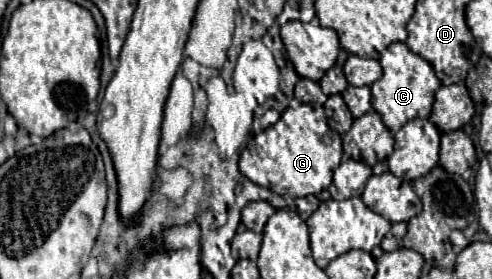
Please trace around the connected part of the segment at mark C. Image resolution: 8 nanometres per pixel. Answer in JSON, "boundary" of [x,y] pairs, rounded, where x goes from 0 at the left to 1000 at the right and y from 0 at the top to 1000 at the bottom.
{"boundary":[[[795,154],[774,190],[770,226],[778,240],[778,276],[754,305],[754,341],[758,341],[754,376],[774,412],[791,470],[807,477],[819,455],[819,441],[843,419],[868,427],[880,384],[884,326],[896,312],[896,290],[888,283],[880,240],[848,190],[839,190],[823,154]]]}

